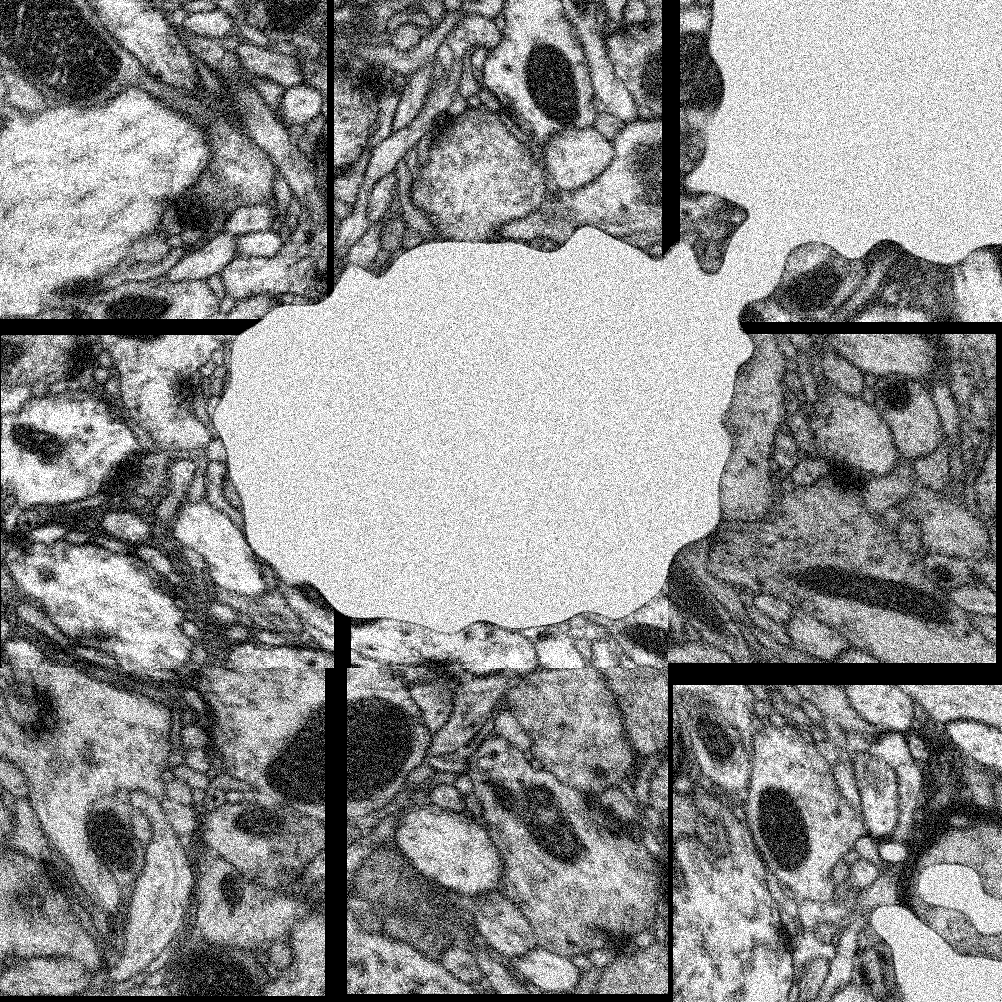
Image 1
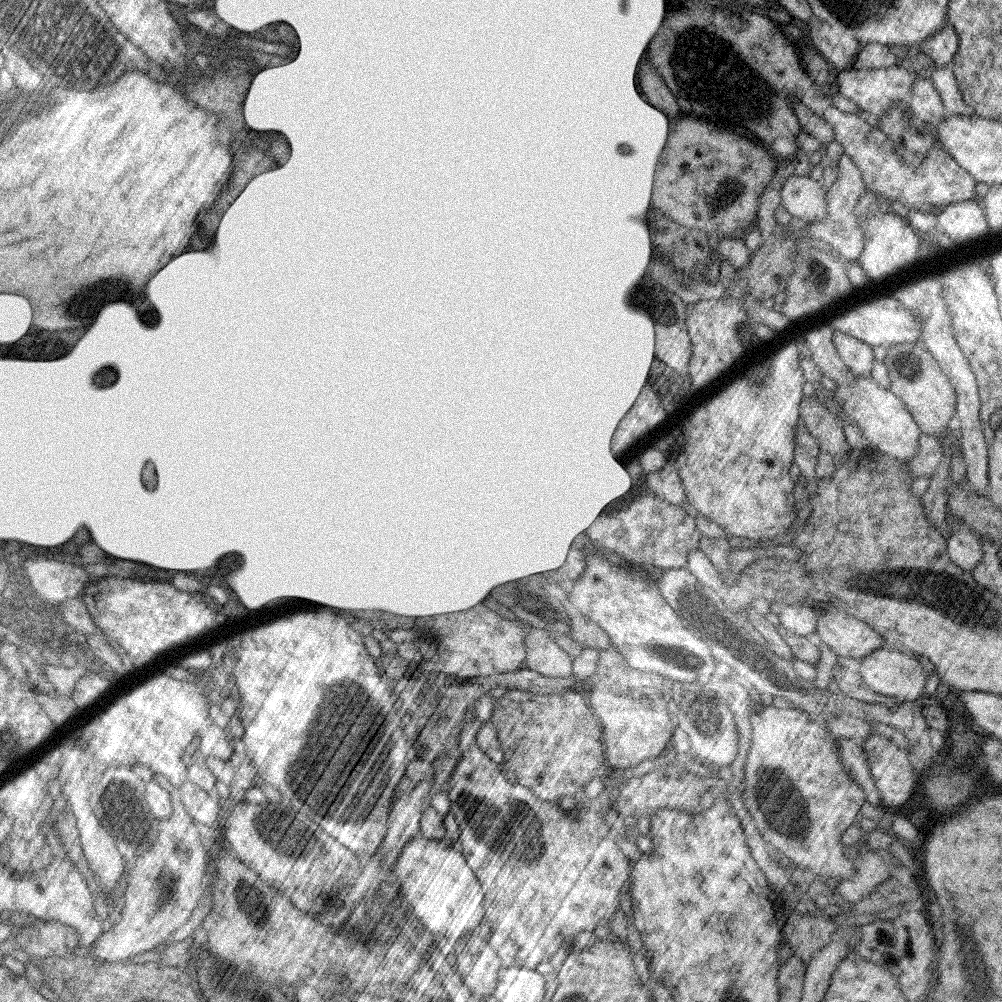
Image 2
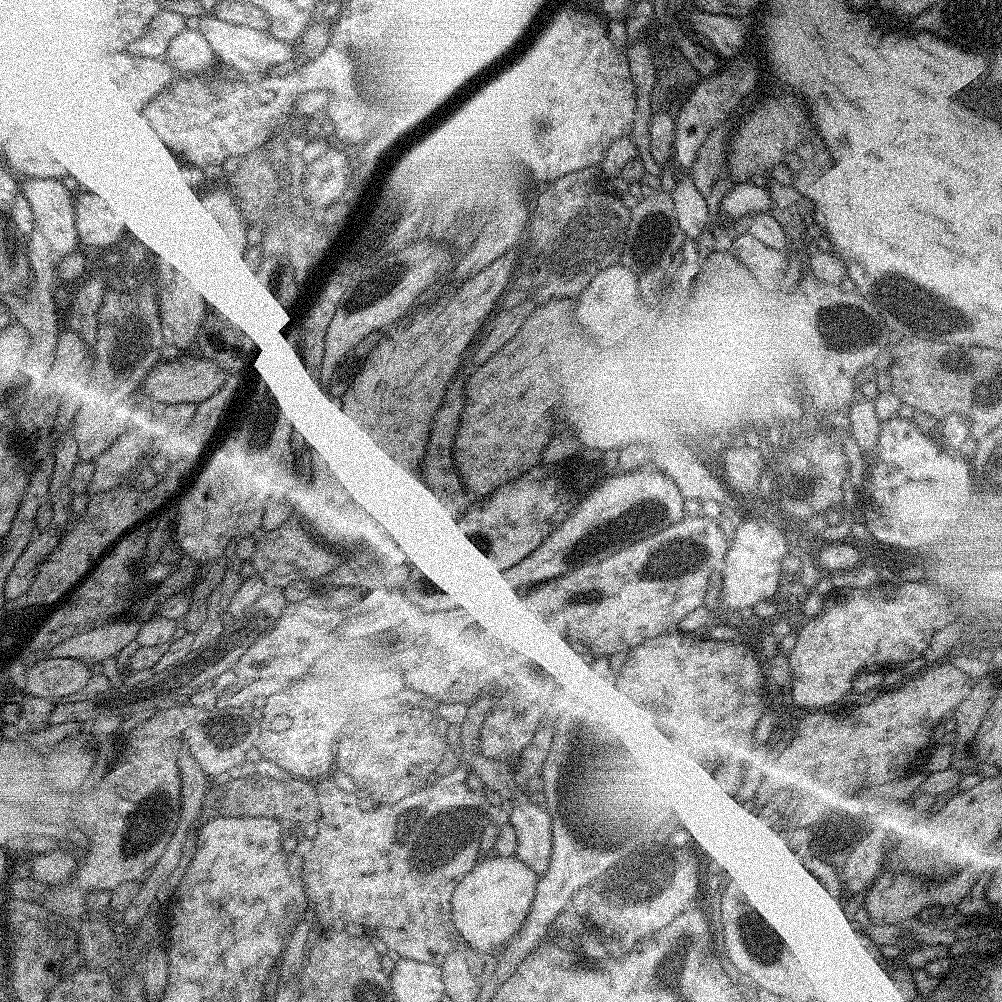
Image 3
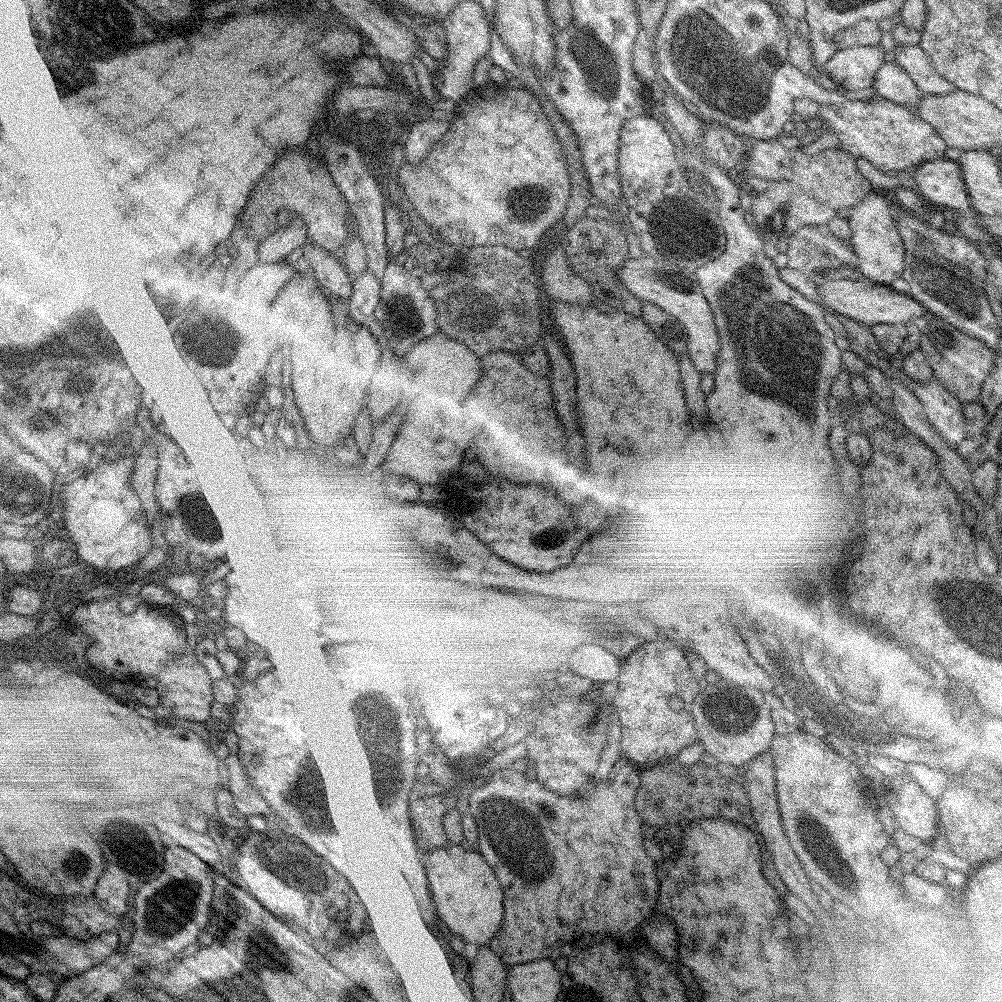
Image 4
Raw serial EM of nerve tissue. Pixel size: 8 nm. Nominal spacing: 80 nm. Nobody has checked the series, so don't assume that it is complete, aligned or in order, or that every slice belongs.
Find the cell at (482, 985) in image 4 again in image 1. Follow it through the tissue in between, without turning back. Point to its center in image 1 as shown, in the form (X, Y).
(503, 925)

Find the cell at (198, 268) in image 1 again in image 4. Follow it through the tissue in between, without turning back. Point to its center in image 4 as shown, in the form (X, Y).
(278, 247)

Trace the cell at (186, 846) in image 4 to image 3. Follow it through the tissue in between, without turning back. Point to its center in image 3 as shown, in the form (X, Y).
(807, 812)

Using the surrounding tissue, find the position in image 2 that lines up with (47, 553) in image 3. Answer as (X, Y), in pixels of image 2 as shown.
(945, 523)

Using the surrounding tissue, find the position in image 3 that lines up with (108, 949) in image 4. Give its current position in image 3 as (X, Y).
(864, 931)

